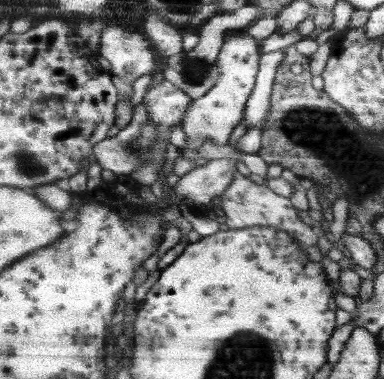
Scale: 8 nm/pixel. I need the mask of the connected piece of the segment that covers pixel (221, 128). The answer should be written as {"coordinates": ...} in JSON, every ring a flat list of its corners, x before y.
{"coordinates":[[248,34,230,37,222,43,218,58,215,60,218,65,218,79,205,95,194,99,192,104,186,108,186,114,182,118,182,130,186,133,186,146,188,151,198,151,206,139,212,139,219,145,225,145,230,140,232,128,242,120,242,110,253,94,258,71,260,70,261,53,257,40]]}

